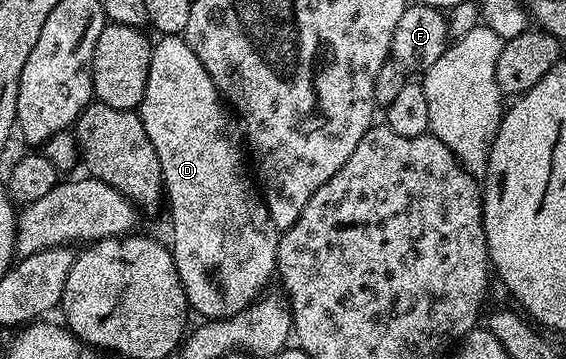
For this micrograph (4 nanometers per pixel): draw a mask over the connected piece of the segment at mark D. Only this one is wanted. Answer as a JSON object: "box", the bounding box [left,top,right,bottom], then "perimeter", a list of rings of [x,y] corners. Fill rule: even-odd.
{"box":[137,35,280,320],"perimeter":[[[182,35],[163,36],[154,41],[149,78],[137,111],[149,142],[153,142],[153,150],[157,150],[157,162],[161,162],[165,200],[168,205],[171,203],[169,247],[190,311],[200,312],[207,320],[227,319],[245,311],[260,298],[271,276],[273,280],[276,275],[280,233],[269,218],[267,205],[249,171],[244,137],[215,89],[213,78],[201,66],[201,58],[193,54]]]}

